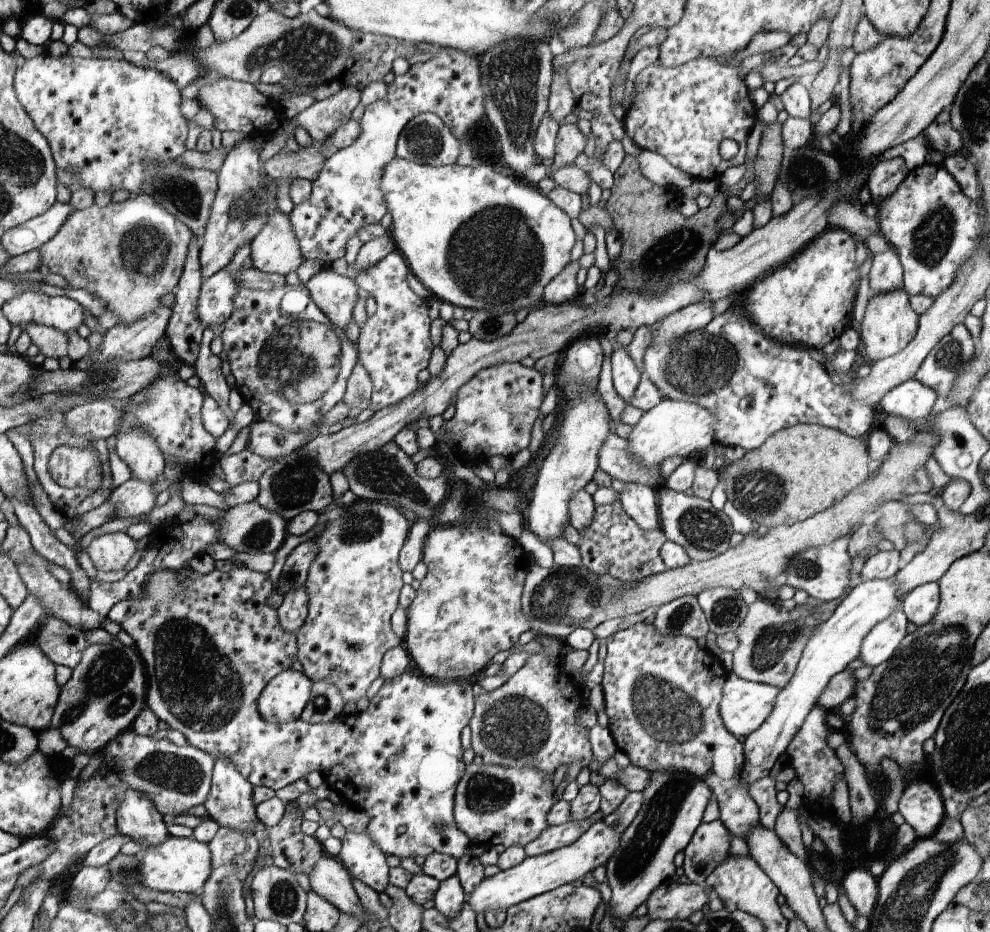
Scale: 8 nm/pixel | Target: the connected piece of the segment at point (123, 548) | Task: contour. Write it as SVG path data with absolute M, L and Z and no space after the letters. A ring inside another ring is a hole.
M118 531L94 538L85 548L97 570L118 572L124 570L136 551L136 541L127 533Z

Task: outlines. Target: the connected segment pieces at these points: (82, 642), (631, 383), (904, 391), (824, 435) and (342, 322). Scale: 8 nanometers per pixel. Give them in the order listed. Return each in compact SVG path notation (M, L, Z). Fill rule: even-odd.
M52 615L41 620L35 639L54 664L64 664L70 668L80 664L82 653L89 645L85 632Z
M626 348L613 350L611 355L612 368L610 370L612 371L613 386L620 397L629 403L635 395L643 375Z
M912 379L888 391L880 400L882 412L889 416L900 416L906 420L923 419L930 414L938 394Z
M802 423L776 431L775 434L772 435L762 447L747 451L743 458L732 463L727 463L719 473L721 480L723 481L727 499L732 502L734 508L744 514L744 516L750 518L750 520L754 520L754 522L756 522L755 527L764 526L770 529L772 527L778 526L778 524L792 524L796 522L796 520L806 520L806 518L812 516L813 514L822 512L824 508L830 508L830 506L832 506L836 500L844 498L844 496L846 496L846 494L848 494L852 488L856 488L860 482L866 480L868 474L870 473L868 462L869 454L865 438L852 438L850 436L846 436L843 432L830 427L825 427L819 424Z
M330 266L324 267L306 282L312 300L338 326L346 328L352 320L352 310L356 304L356 282L340 275Z

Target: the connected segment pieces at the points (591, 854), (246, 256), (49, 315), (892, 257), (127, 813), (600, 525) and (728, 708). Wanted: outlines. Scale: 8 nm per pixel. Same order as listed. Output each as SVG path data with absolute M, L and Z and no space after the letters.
M603 820L592 824L586 834L582 834L576 842L554 850L546 852L540 856L526 857L514 868L500 871L491 878L485 878L480 886L470 894L466 899L472 906L472 910L477 914L486 914L486 912L496 912L496 910L508 910L514 904L520 904L524 900L534 898L545 892L554 890L559 886L582 880L588 873L606 864L612 854L620 846L622 832L618 828L610 828Z
M244 244L242 248L239 248L238 254L235 255L234 259L231 259L231 263L227 267L224 267L222 271L218 271L214 276L211 276L201 284L200 294L198 294L198 318L200 318L204 329L214 328L216 324L220 326L220 324L224 324L232 316L234 312L234 298L242 290L238 286L238 274L242 270L253 268L250 252L252 252L251 244Z
M25 292L6 302L1 310L12 326L20 328L21 333L26 331L28 324L43 324L67 333L77 332L78 328L84 324L86 308L78 303L76 299L74 300L65 295L52 297L45 293Z
M889 246L886 252L875 254L872 257L872 267L868 278L872 294L884 294L884 292L903 288L902 263L892 246Z
M134 788L126 790L124 800L116 810L116 826L122 835L139 842L144 848L164 844L171 837L151 797Z
M618 499L614 504L595 507L592 524L588 524L584 532L580 532L577 547L583 565L586 565L590 572L598 575L610 574L625 584L633 584L667 569L659 554L666 541L665 532L660 527L644 532L624 510Z
M732 673L724 687L721 704L727 728L745 740L767 722L782 691L776 685L744 680Z

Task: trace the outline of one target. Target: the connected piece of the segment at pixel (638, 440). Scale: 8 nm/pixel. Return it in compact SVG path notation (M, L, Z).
M662 399L656 406L642 413L640 420L633 424L628 434L628 450L632 456L640 458L646 466L662 464L666 458L696 458L714 444L716 420L719 417L708 408L700 408L692 402Z

